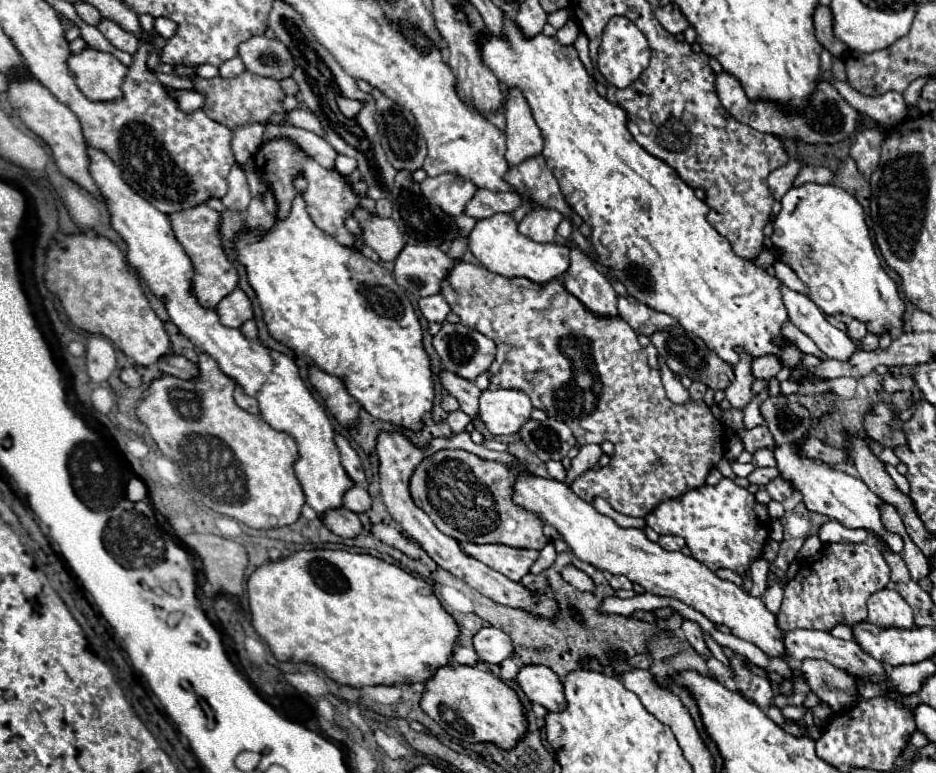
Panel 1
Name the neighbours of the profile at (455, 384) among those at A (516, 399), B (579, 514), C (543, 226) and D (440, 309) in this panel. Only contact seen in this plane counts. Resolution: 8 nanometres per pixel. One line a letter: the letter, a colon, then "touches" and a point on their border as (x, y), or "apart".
A: touches (478, 404)
B: apart
C: apart
D: apart

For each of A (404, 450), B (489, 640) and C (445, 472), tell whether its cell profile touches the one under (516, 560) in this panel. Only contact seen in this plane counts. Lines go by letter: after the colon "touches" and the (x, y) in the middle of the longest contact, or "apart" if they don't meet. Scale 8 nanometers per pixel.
A: touches (486, 564)
B: apart
C: touches (498, 543)

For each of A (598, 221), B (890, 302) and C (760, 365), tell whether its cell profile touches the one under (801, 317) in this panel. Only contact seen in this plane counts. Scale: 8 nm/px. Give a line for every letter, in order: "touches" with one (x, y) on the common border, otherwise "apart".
A: touches (784, 303)
B: touches (816, 305)
C: apart

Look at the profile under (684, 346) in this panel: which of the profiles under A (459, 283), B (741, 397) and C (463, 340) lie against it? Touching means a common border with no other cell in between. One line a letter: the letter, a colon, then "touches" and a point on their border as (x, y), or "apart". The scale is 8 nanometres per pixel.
A: touches (701, 382)
B: touches (731, 380)
C: apart

